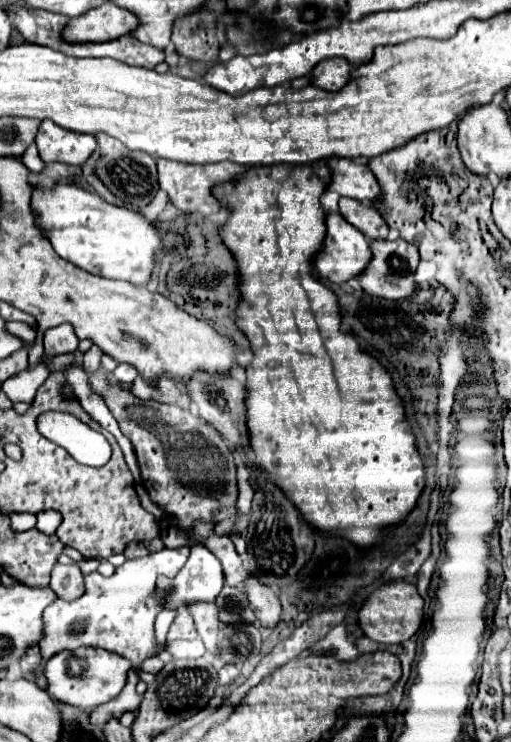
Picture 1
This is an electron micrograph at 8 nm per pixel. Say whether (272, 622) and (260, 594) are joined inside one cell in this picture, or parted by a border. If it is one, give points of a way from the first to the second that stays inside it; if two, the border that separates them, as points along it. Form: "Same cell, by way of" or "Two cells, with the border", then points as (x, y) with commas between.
Same cell, by way of (267, 608)

